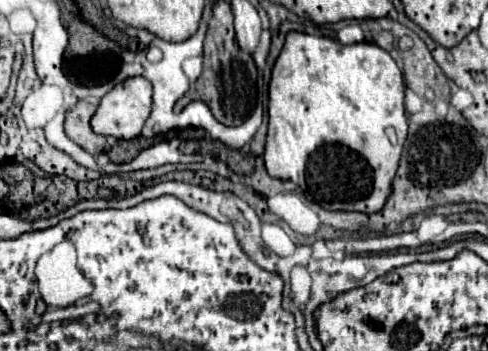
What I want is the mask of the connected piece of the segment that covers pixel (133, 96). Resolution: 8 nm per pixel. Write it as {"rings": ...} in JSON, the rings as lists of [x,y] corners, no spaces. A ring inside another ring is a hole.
{"rings":[[[134,76],[128,78],[122,84],[116,84],[100,102],[96,114],[92,116],[92,130],[102,136],[114,136],[120,140],[132,140],[140,136],[140,130],[150,116],[150,106],[152,106],[152,84],[142,78]]]}

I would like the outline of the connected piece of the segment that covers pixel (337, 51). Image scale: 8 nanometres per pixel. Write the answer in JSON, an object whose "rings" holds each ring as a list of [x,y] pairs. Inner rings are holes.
{"rings":[[[288,32],[286,36],[286,44],[280,52],[280,56],[274,62],[272,68],[272,78],[270,78],[270,88],[268,88],[268,116],[270,116],[270,124],[268,124],[268,138],[266,138],[266,152],[264,152],[264,164],[266,170],[272,178],[278,180],[292,180],[296,182],[302,192],[306,194],[308,200],[318,202],[322,208],[326,210],[350,210],[350,212],[364,212],[364,214],[372,214],[382,210],[386,198],[392,192],[392,178],[398,170],[398,160],[400,160],[400,152],[408,134],[408,120],[406,120],[406,112],[404,112],[404,78],[402,78],[402,70],[398,68],[396,60],[382,50],[376,44],[368,44],[368,42],[360,42],[360,44],[338,44],[334,38],[324,38],[324,36],[310,36],[310,34],[302,34],[302,32]],[[386,126],[394,126],[396,134],[398,134],[398,142],[392,144],[386,136]]]}

